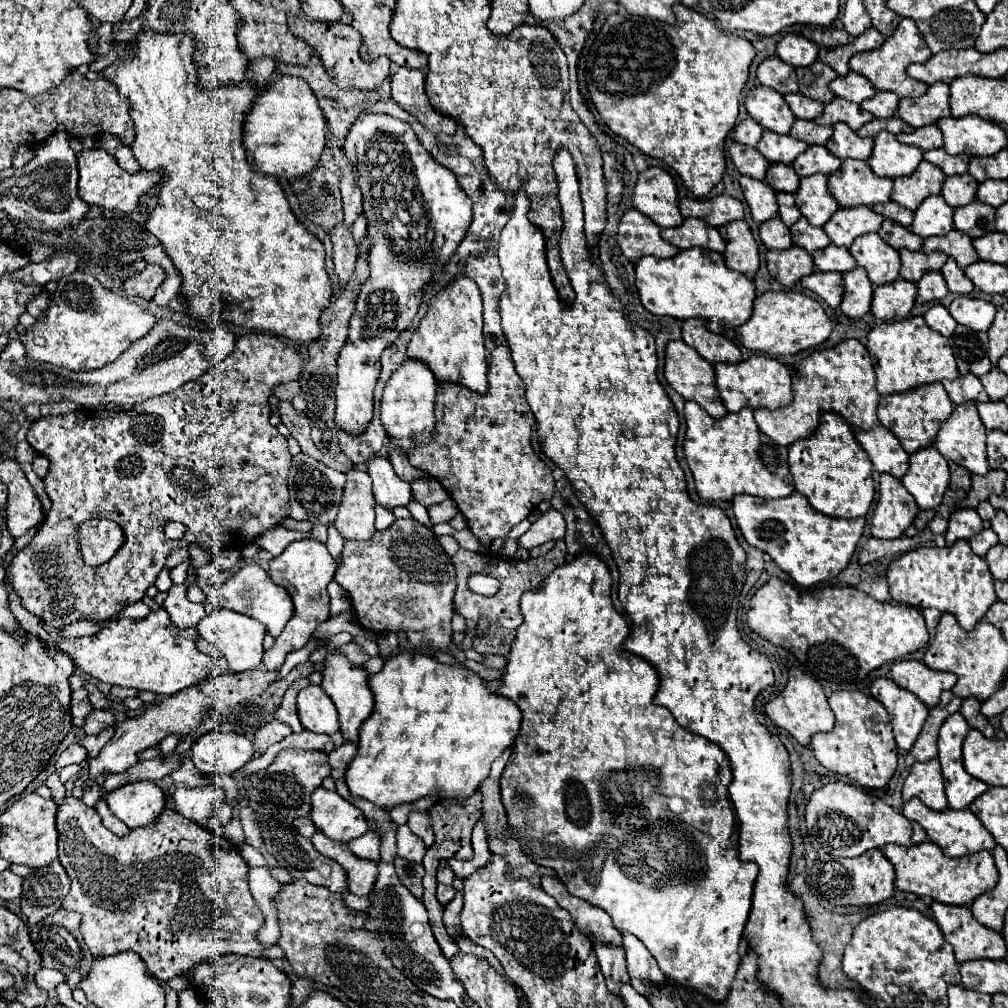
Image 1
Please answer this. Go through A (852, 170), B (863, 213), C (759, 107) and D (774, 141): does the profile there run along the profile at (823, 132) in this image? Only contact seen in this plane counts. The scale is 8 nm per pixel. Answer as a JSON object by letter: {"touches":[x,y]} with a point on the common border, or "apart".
{"A":"apart","B":"apart","C":{"touches":[791,126]},"D":{"touches":[798,138]}}

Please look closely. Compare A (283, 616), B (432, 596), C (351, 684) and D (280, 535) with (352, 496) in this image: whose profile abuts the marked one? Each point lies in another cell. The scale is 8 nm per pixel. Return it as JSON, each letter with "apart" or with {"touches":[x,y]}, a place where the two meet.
{"A":"apart","B":{"touches":[363,540]},"C":"apart","D":"apart"}

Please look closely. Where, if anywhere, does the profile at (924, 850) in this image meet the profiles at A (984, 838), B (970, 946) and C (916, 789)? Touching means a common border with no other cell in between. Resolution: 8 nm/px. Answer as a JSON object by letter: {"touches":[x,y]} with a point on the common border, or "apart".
{"A":{"touches":[953,856]},"B":{"touches":[950,904]},"C":"apart"}

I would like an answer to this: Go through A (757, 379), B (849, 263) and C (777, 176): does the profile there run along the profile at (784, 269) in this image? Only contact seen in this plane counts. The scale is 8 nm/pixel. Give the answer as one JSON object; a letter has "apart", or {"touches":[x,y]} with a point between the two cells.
{"A":"apart","B":{"touches":[813,261]},"C":"apart"}

